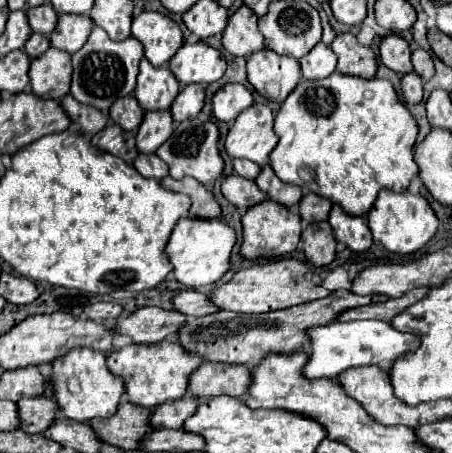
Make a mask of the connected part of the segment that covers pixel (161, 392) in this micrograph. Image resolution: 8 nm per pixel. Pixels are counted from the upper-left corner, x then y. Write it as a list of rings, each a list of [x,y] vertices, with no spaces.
[[[162,340],[160,344],[130,344],[108,356],[112,374],[124,378],[130,402],[146,408],[156,408],[168,400],[178,400],[188,390],[188,376],[200,366],[202,356],[184,352],[176,340]]]

